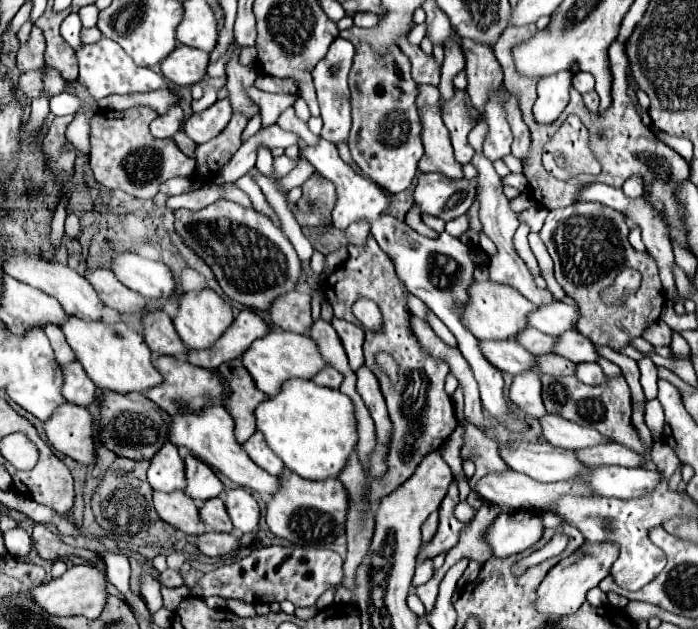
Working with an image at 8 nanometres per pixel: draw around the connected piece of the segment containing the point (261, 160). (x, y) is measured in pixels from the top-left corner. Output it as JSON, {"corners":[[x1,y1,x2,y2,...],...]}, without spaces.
{"corners":[[259,149,255,167,257,167,257,169,259,169,259,173,263,173,265,177,271,177,271,179,275,181,277,189,287,197,287,191,285,191,285,189,283,189,283,185,281,185,281,177,277,177,277,173,275,173,275,169,273,169,273,155,271,155,271,151,269,151,269,149]]}

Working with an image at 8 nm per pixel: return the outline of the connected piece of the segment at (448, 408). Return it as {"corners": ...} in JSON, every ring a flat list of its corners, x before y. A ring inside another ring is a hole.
{"corners":[[373,235,367,237,363,245,349,245,349,259,335,269,335,273,325,281,321,287,325,291,325,299,331,303,335,317,355,323,355,317,351,313,351,305,357,301,359,295,373,299,381,313,383,313,383,333,375,337,365,337,365,365,377,375,381,393,387,401,389,417,393,421,393,437,391,437,391,451,389,451,389,471,387,479,373,481,371,495,379,503,383,495,405,483,415,467,421,463,421,459,439,449,443,441,455,431,457,419,455,409,449,403,449,395,445,393,445,375,449,373,447,363,441,359,435,359,419,347,419,341,415,339,415,333,411,331,411,313,407,309,407,295,409,291,403,287,403,281,395,273,395,265,391,263,391,257,377,245],[387,351,391,353,399,363,399,383,391,385,389,379,379,371,375,365,375,353]]}

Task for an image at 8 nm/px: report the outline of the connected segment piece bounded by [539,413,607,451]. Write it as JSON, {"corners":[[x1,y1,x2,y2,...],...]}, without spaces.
{"corners":[[547,413,547,415,543,415,543,419,539,419,539,425,543,429,543,437,551,445,561,447,561,449,569,449,569,451,599,445,599,443,607,441,595,429,587,429,577,423,571,423,567,419,563,419,561,415]]}

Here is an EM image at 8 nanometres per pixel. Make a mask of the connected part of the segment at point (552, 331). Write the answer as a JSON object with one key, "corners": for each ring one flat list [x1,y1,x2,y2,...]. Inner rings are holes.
{"corners":[[557,301,557,303,539,305,535,311,531,311,531,315,527,315,527,325,549,335,559,335,571,329,571,323,577,319,579,319,579,311,575,307]]}

